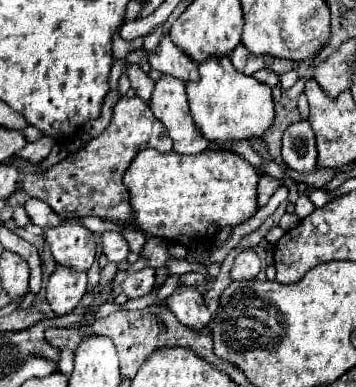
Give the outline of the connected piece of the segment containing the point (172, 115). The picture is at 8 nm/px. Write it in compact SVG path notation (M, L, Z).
M163 74L155 82L153 96L149 100L149 106L153 114L163 122L167 128L173 150L179 154L197 154L209 148L209 140L201 136L197 124L193 122L187 106L187 94L185 94L185 82Z

